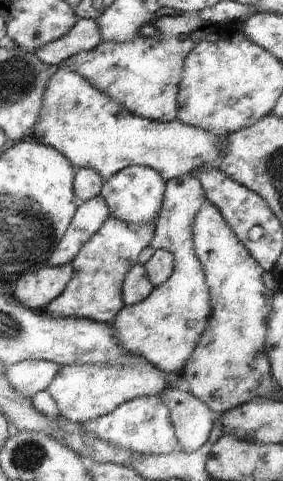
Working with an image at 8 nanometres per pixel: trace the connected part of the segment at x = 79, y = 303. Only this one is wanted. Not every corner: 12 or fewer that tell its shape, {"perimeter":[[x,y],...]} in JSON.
{"perimeter":[[110,215],[44,309],[110,322],[155,223]]}

